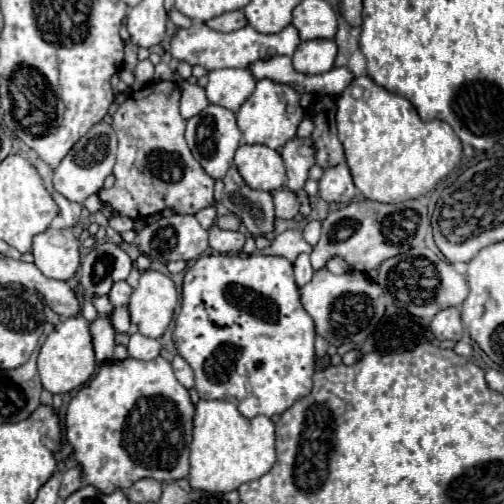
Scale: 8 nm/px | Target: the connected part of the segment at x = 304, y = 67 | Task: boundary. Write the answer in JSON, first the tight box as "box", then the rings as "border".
{"box":[292,39,338,75],"border":[[[314,39],[314,41],[300,43],[296,53],[292,55],[292,61],[296,71],[306,75],[318,75],[334,67],[336,53],[338,53],[338,47],[334,39]]]}

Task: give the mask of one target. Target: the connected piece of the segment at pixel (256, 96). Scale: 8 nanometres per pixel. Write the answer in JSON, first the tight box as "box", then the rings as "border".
{"box":[236,79,304,151],"border":[[[260,79],[256,83],[254,93],[238,109],[236,119],[246,143],[262,143],[280,151],[286,145],[286,141],[296,137],[296,129],[304,119],[304,109],[300,105],[300,95],[292,87],[274,83],[270,79]]]}

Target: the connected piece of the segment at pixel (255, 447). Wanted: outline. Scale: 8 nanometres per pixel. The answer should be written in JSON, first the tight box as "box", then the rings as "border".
{"box":[188,399,276,493],"border":[[[200,399],[196,405],[196,415],[194,415],[194,441],[190,445],[190,475],[188,481],[192,487],[200,491],[210,491],[210,493],[224,493],[224,491],[234,491],[242,483],[260,479],[266,475],[272,465],[276,463],[276,451],[274,451],[274,423],[266,415],[258,415],[254,419],[246,419],[238,407],[230,401],[206,401]]]}

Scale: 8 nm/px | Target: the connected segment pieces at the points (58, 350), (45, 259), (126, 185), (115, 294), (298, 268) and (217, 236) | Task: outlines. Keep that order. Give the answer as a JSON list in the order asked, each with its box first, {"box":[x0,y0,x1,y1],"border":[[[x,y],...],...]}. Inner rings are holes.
[{"box":[38,315,96,393],"border":[[[80,315],[58,323],[54,331],[46,337],[38,355],[38,373],[44,389],[48,389],[50,393],[68,393],[84,385],[92,377],[94,369],[96,369],[96,359],[94,359],[90,323]]]},{"box":[34,229,80,281],"border":[[[46,229],[34,237],[34,265],[50,279],[68,281],[80,267],[80,241],[70,229]]]},{"box":[98,81,214,219],"border":[[[158,81],[150,83],[144,89],[132,93],[114,113],[112,127],[118,135],[118,153],[114,165],[114,185],[110,189],[100,189],[98,197],[108,203],[118,215],[126,215],[130,219],[144,219],[154,213],[160,213],[168,207],[174,207],[182,215],[194,215],[200,209],[212,205],[214,201],[214,179],[202,169],[202,165],[192,157],[184,129],[186,121],[182,119],[180,111],[180,87],[174,81]]]},{"box":[108,281,132,307],"border":[[[118,281],[118,283],[114,283],[112,291],[108,293],[108,299],[112,305],[118,307],[118,305],[126,305],[130,295],[132,295],[132,287],[126,281]]]},{"box":[294,253,312,287],"border":[[[302,253],[296,261],[294,261],[294,273],[296,273],[296,285],[302,287],[312,279],[312,265],[310,265],[310,257],[306,253]]]},{"box":[210,227,246,253],"border":[[[218,227],[210,229],[210,247],[216,253],[238,253],[244,247],[246,237],[240,231],[224,231]]]}]

